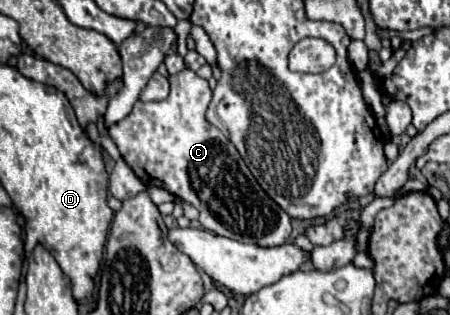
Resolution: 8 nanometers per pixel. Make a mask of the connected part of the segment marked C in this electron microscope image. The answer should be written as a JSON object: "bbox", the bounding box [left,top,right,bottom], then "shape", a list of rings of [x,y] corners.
{"bbox":[108,69,292,247],"shape":[[[192,69],[168,75],[168,81],[170,95],[164,101],[136,101],[122,121],[108,127],[122,159],[144,185],[168,189],[172,195],[192,203],[200,211],[198,221],[204,229],[262,247],[286,243],[292,231],[290,215],[258,185],[232,141],[204,117],[212,99],[208,81],[198,77]]]}

